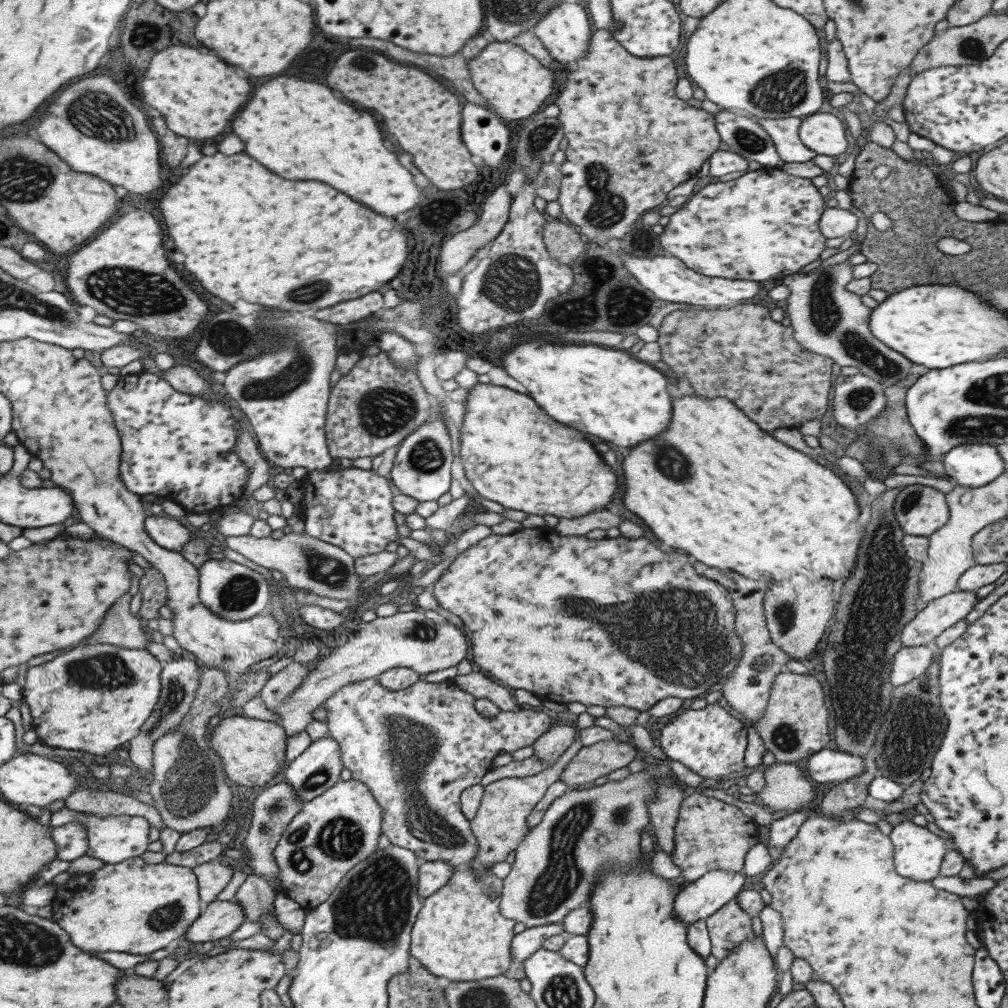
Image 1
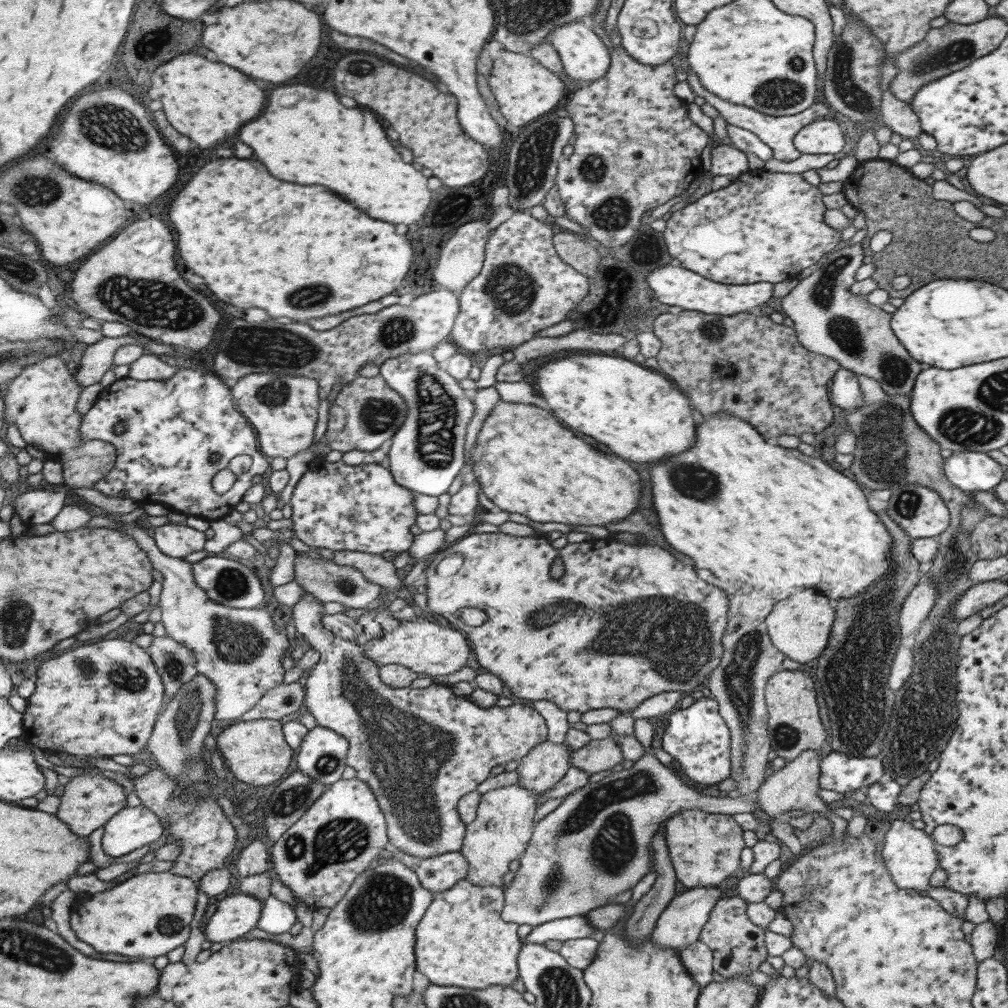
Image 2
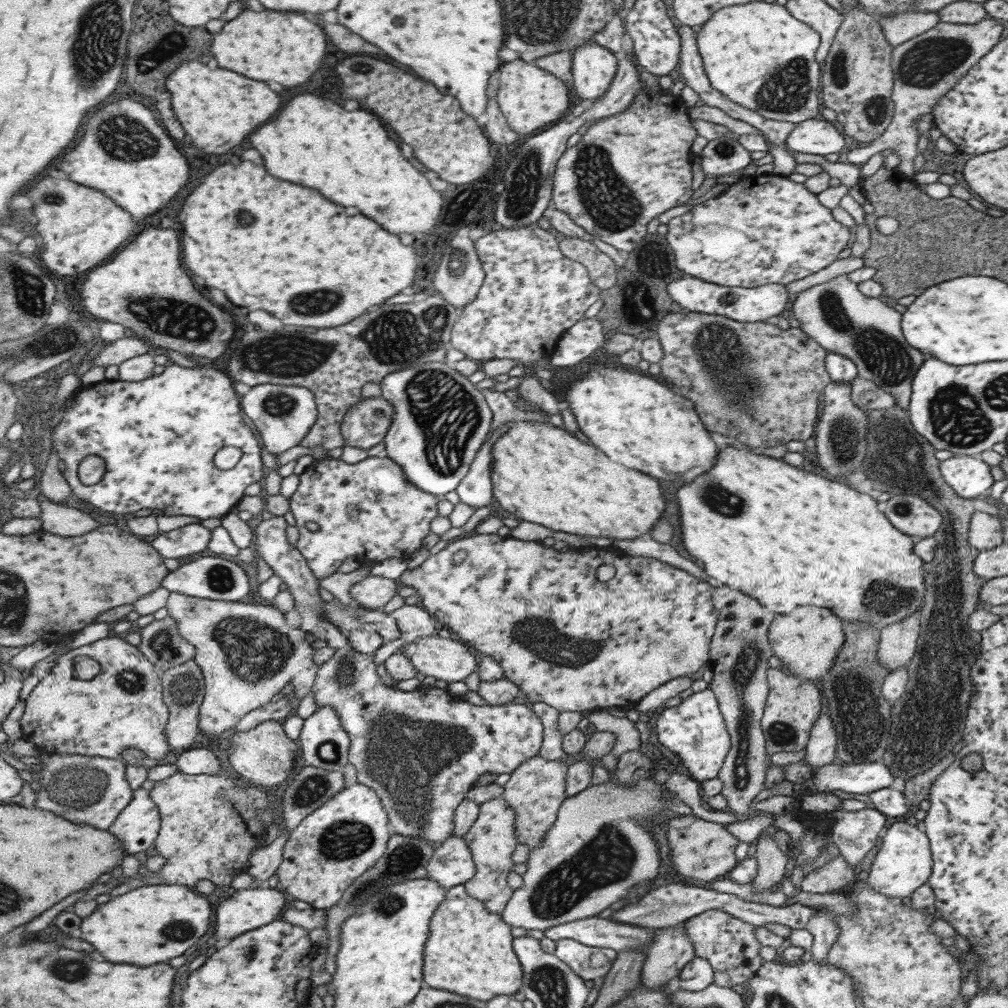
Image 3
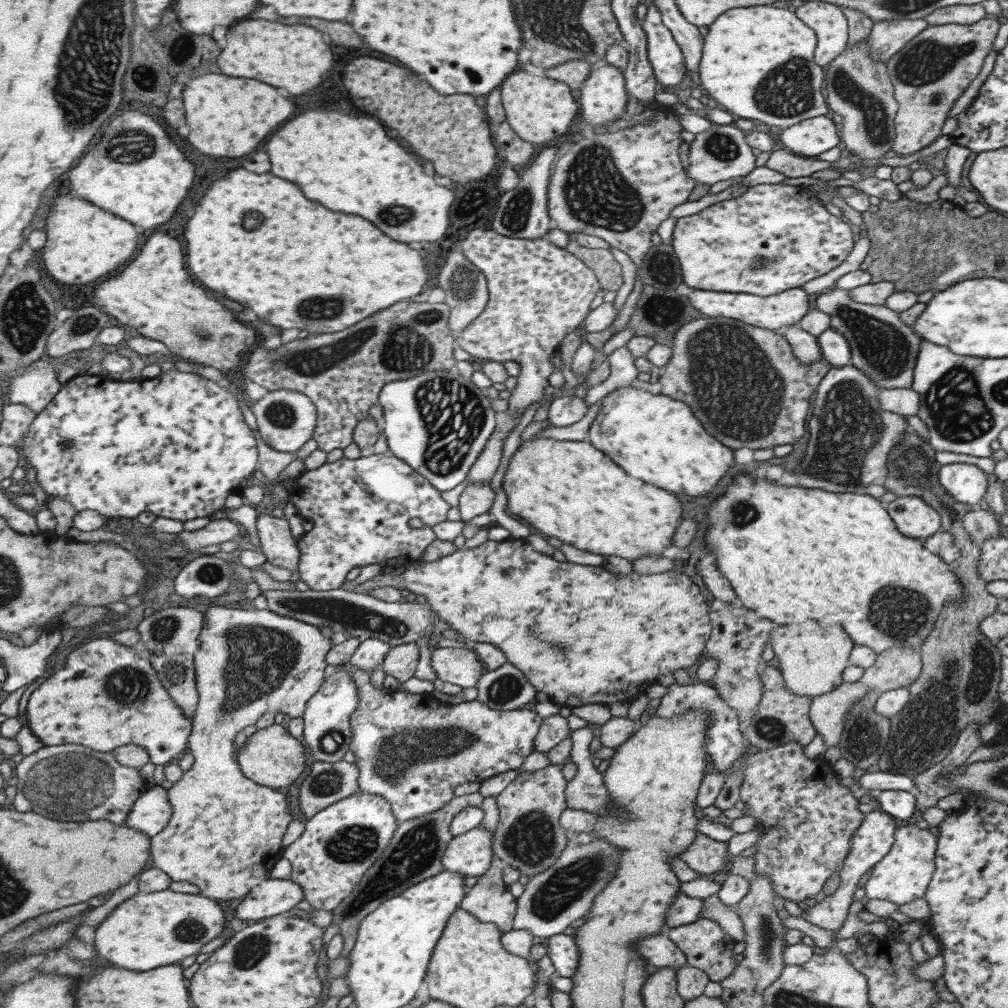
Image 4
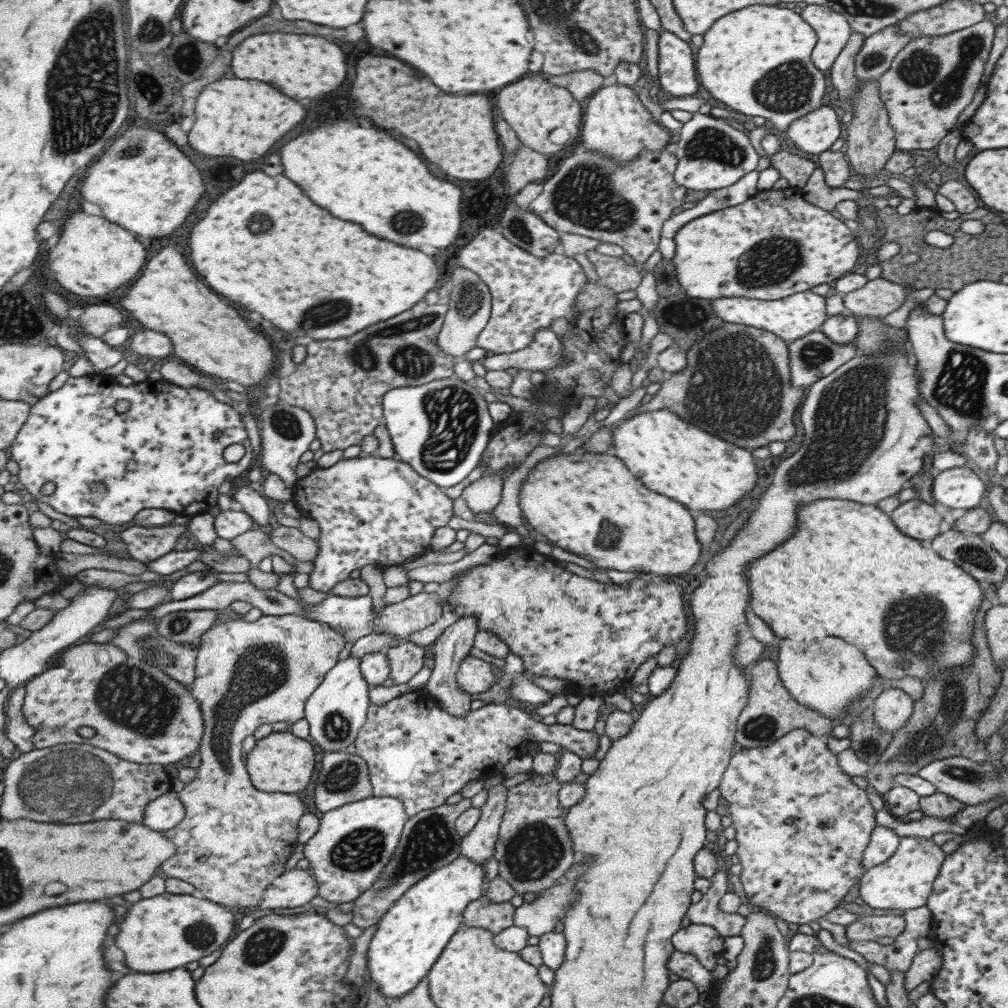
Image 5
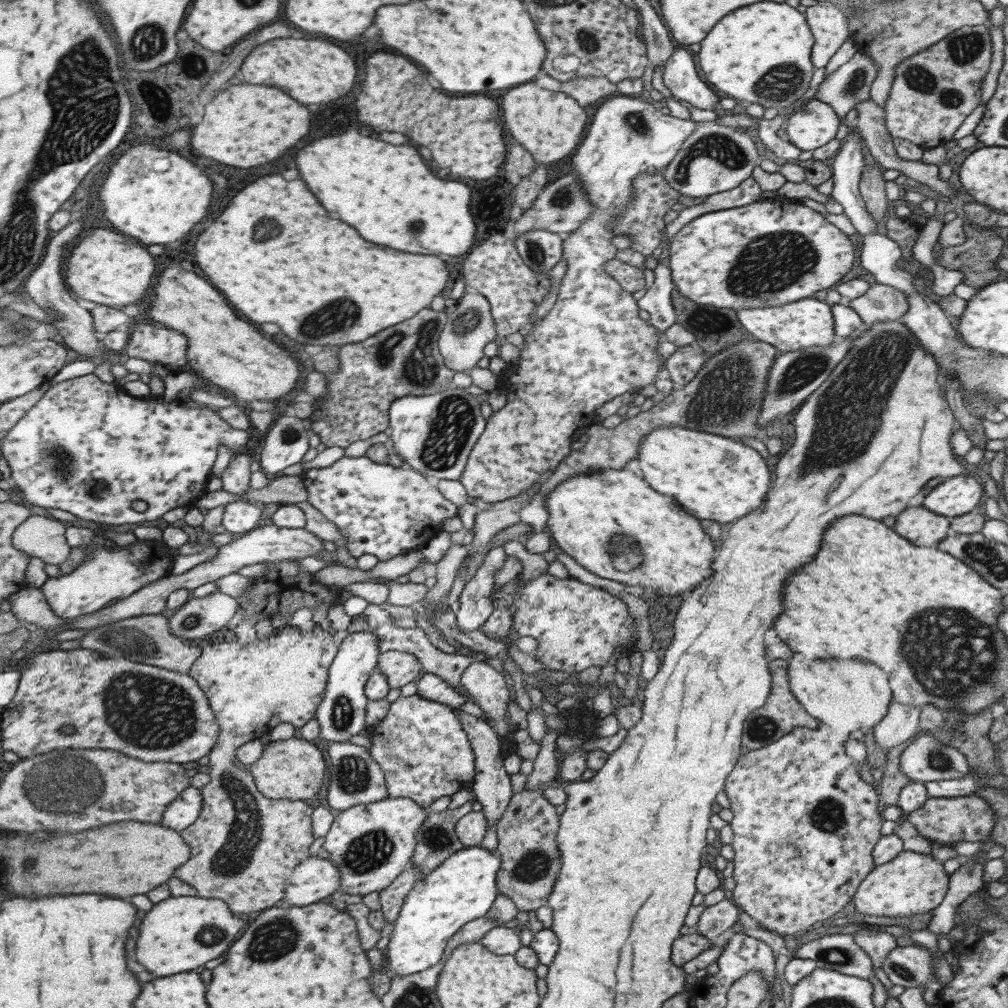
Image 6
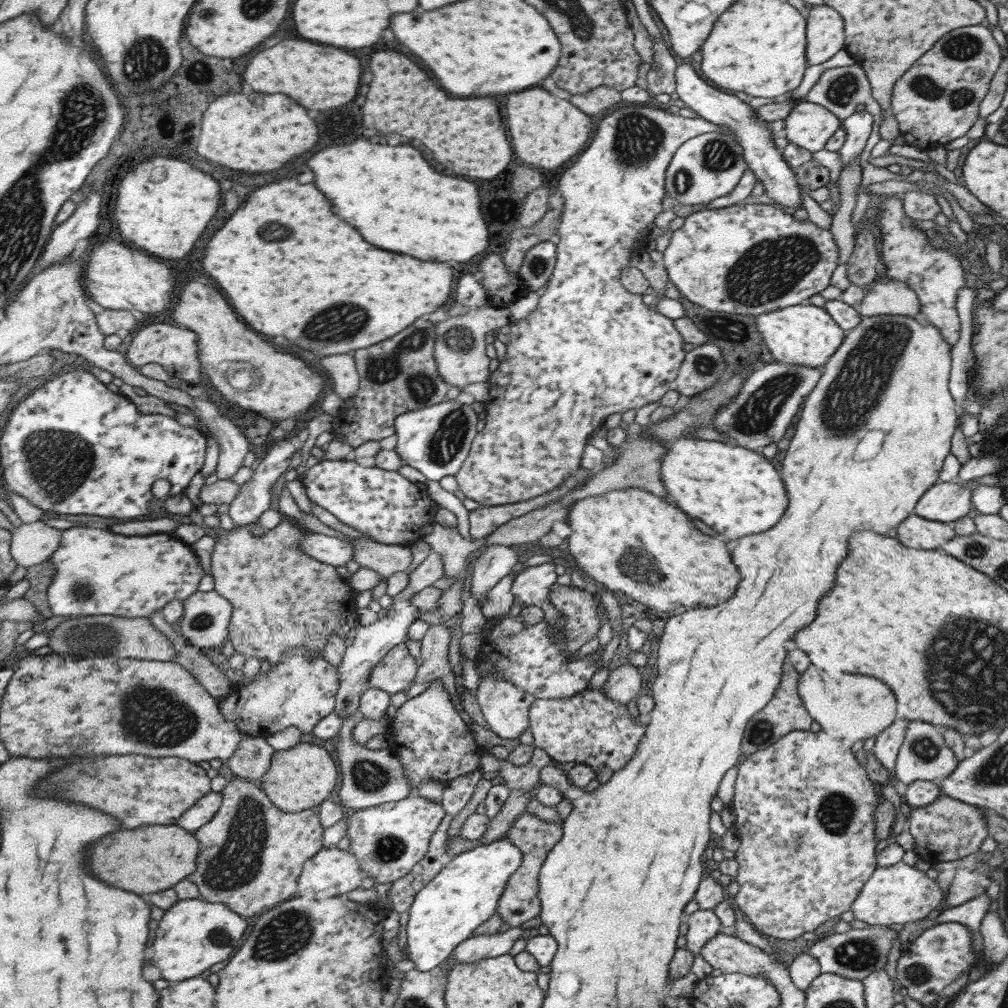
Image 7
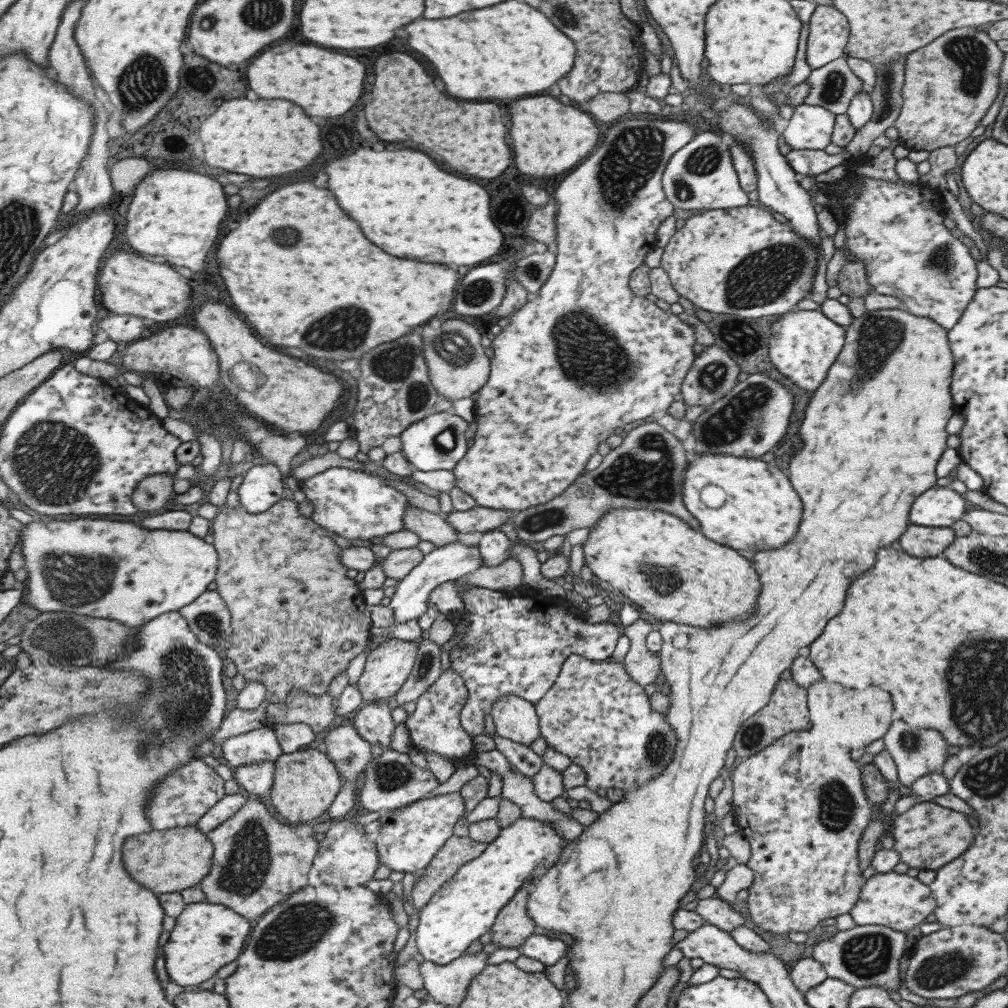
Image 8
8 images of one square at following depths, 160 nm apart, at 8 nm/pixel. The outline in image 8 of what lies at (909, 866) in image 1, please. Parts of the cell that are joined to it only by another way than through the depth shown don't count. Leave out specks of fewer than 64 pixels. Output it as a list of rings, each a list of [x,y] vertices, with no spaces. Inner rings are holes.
[[[875,873],[865,880],[859,891],[855,904],[849,914],[857,926],[881,925],[897,932],[907,932],[913,926],[919,926],[935,908],[935,899],[930,888],[916,877],[905,873]]]

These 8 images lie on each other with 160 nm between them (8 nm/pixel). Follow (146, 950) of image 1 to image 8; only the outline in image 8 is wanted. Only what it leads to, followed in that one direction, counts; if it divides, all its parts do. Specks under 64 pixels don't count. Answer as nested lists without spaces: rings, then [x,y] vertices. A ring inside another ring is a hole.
[[[205,902],[188,904],[185,912],[177,918],[171,940],[165,946],[167,970],[171,978],[183,987],[197,988],[199,984],[209,980],[221,966],[239,956],[239,950],[243,948],[249,930],[249,920],[241,918],[229,907]]]

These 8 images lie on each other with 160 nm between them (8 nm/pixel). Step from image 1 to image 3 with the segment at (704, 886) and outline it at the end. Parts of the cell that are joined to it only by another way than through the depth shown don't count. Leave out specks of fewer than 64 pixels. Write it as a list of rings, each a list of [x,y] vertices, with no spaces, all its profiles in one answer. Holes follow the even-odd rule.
[[[684,922],[676,926],[655,928],[654,940],[640,970],[640,982],[648,988],[666,986],[679,974],[679,971],[694,957],[692,940],[684,932]]]

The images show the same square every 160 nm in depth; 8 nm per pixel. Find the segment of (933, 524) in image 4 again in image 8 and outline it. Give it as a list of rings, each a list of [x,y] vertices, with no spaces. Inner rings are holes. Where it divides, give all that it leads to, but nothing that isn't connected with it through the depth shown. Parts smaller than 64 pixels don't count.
[[[907,525],[897,542],[904,551],[911,556],[929,558],[944,552],[954,539],[954,532],[950,527],[933,527]]]

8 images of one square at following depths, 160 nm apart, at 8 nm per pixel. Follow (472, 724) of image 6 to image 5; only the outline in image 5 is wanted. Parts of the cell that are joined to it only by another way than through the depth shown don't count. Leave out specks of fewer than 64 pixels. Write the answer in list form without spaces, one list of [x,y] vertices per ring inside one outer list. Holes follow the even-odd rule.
[[[473,616],[458,618],[451,626],[445,628],[432,645],[434,654],[430,661],[431,673],[425,684],[425,690],[436,700],[439,707],[447,714],[455,717],[465,717],[470,711],[471,695],[457,684],[455,675],[459,663],[469,656],[469,649],[473,646],[473,639],[477,632],[477,624],[475,623],[477,623],[477,618],[473,618]],[[503,781],[491,786],[487,798],[478,808],[480,815],[475,826],[462,837],[457,858],[467,858],[473,864],[484,866],[487,860],[493,858],[494,844],[498,828],[502,821],[508,788]]]

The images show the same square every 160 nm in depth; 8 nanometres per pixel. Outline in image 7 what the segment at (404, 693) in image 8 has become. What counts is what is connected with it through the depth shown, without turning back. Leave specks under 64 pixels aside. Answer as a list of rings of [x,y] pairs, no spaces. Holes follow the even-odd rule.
[[[427,624],[427,631],[423,633],[421,642],[421,656],[419,664],[411,684],[423,684],[433,679],[441,679],[443,688],[447,690],[451,703],[458,716],[470,727],[473,721],[463,710],[454,687],[454,672],[448,664],[447,651],[449,645],[449,628],[445,624]]]

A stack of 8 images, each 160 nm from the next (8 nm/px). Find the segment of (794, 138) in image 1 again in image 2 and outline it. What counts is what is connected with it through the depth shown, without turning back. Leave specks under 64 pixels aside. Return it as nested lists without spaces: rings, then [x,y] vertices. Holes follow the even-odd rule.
[[[687,67],[686,70],[685,81],[689,85],[689,88],[693,91],[694,96],[701,96],[701,98],[705,101],[704,104],[712,106],[719,114],[719,117],[721,117],[727,125],[743,128],[743,130],[747,130],[757,136],[761,142],[771,149],[772,158],[778,160],[779,162],[793,162],[792,160],[801,156],[802,154],[793,147],[793,138],[795,137],[795,134],[797,134],[803,126],[809,124],[809,122],[813,122],[814,119],[823,119],[824,116],[830,112],[827,107],[816,103],[809,106],[807,110],[803,110],[803,112],[799,112],[798,114],[790,116],[766,116],[765,114],[760,114],[751,108],[747,108],[747,106],[727,103],[725,100],[717,98],[717,96],[711,94],[708,90],[705,90],[703,86],[701,86],[701,83],[697,80],[697,75],[693,72],[693,69],[690,69],[689,67]]]

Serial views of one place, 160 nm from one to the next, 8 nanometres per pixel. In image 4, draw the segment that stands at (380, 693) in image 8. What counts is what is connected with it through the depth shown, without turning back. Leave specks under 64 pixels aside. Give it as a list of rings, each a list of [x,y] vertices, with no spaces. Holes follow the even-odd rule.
[[[415,643],[391,647],[380,666],[385,674],[393,676],[399,683],[405,682],[413,677],[419,658],[418,651]]]

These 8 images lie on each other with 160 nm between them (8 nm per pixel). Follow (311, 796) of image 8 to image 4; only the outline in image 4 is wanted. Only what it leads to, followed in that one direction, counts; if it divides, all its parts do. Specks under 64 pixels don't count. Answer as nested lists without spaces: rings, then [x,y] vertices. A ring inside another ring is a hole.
[[[272,724],[263,730],[255,730],[251,736],[238,743],[235,753],[240,771],[261,787],[286,788],[305,768],[305,750],[301,740],[287,733],[284,724]]]

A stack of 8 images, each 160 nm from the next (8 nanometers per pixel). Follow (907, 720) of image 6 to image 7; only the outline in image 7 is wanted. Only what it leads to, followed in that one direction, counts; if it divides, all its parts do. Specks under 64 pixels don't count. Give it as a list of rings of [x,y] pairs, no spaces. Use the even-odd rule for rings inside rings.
[[[895,718],[895,721],[880,731],[876,735],[873,748],[870,750],[873,756],[891,773],[894,768],[896,752],[898,751],[900,742],[902,741],[907,724],[911,721],[906,719]]]

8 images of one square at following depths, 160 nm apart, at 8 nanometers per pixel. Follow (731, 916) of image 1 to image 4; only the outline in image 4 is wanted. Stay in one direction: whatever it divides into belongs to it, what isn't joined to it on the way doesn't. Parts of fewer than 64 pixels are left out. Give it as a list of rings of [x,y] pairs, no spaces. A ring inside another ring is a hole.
[[[699,917],[689,924],[665,931],[667,938],[685,955],[686,964],[702,970],[711,982],[723,980],[737,963],[733,961],[733,946],[736,941],[730,939],[722,928],[708,918]]]

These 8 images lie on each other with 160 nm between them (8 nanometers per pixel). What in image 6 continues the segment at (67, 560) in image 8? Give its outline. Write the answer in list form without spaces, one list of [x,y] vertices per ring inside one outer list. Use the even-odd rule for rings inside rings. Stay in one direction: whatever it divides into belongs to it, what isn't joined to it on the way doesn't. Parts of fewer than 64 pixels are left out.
[[[67,526],[65,540],[71,548],[86,546],[92,552],[89,558],[77,566],[68,575],[56,578],[52,583],[43,586],[42,591],[52,606],[53,612],[69,622],[80,616],[99,612],[103,608],[115,605],[115,600],[125,600],[141,588],[165,578],[173,568],[173,555],[162,542],[138,541],[135,545],[120,549],[105,549],[93,547],[96,533],[86,527]]]

